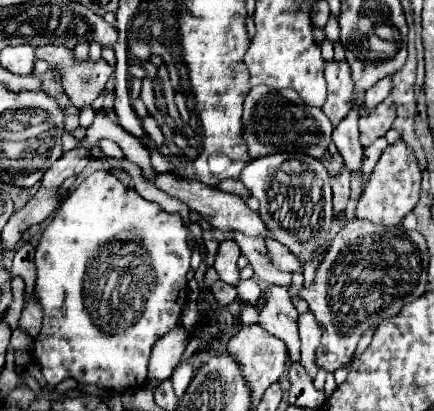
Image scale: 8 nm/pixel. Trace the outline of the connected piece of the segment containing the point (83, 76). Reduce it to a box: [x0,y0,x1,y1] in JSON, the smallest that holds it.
[36,46,114,108]

